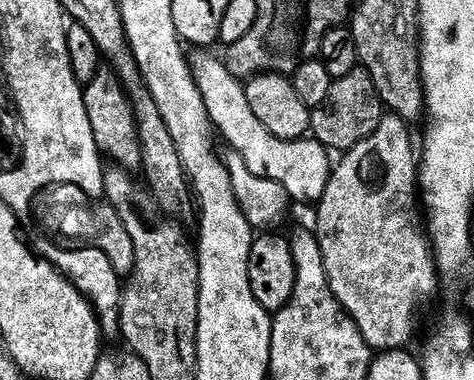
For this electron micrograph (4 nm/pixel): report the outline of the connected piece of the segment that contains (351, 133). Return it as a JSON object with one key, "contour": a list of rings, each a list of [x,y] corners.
{"contour":[[[359,67],[352,71],[352,75],[344,75],[332,81],[331,91],[324,103],[310,114],[310,133],[326,150],[347,151],[376,131],[383,114],[384,106],[376,91],[376,83],[372,83],[372,75]]]}

